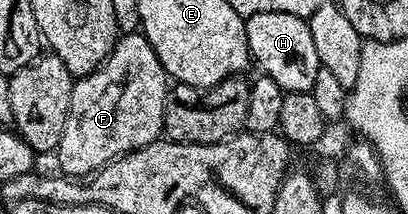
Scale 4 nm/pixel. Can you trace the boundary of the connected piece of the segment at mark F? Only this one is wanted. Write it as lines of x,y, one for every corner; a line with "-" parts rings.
127,32
115,43
113,52
92,74
74,79
69,116
65,120
65,132
61,132
61,144
57,151
59,166
67,176
90,176
96,170
122,158
132,150
139,150
156,141
164,133
163,113
169,89
167,73
163,71
157,52
142,32

